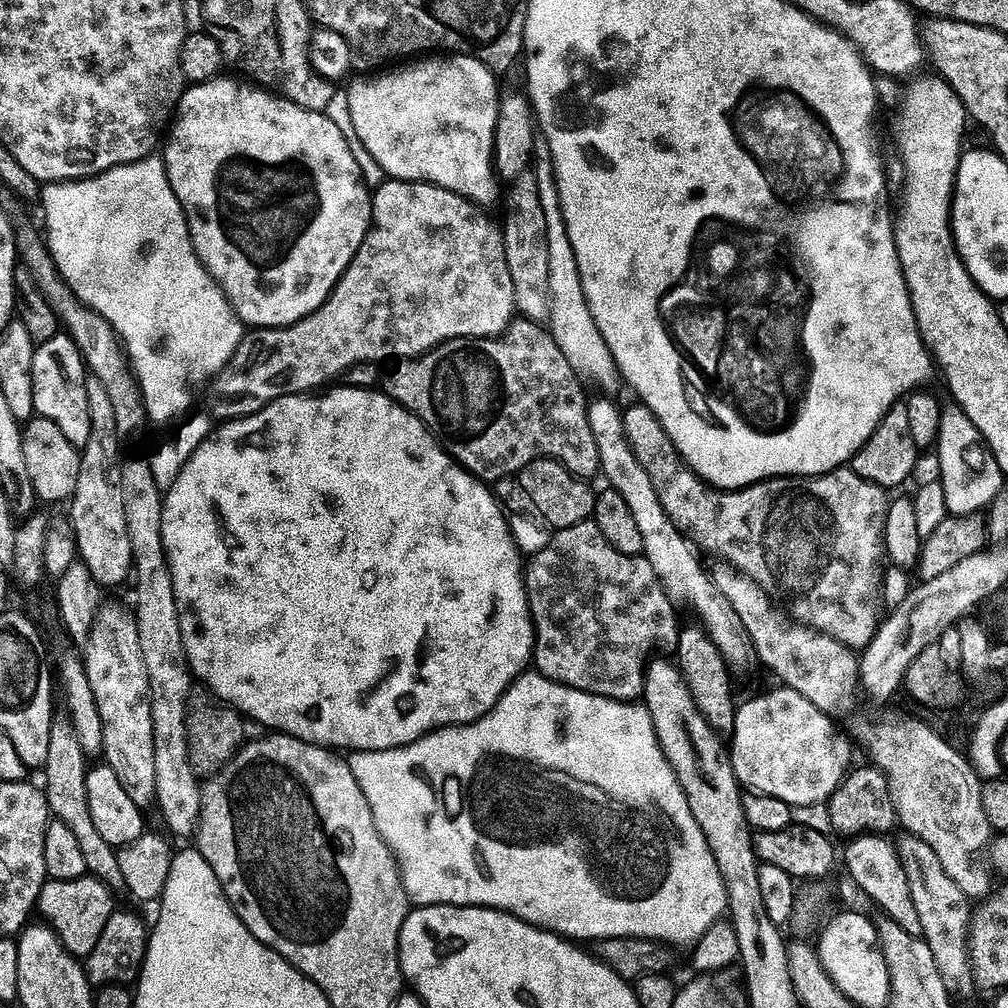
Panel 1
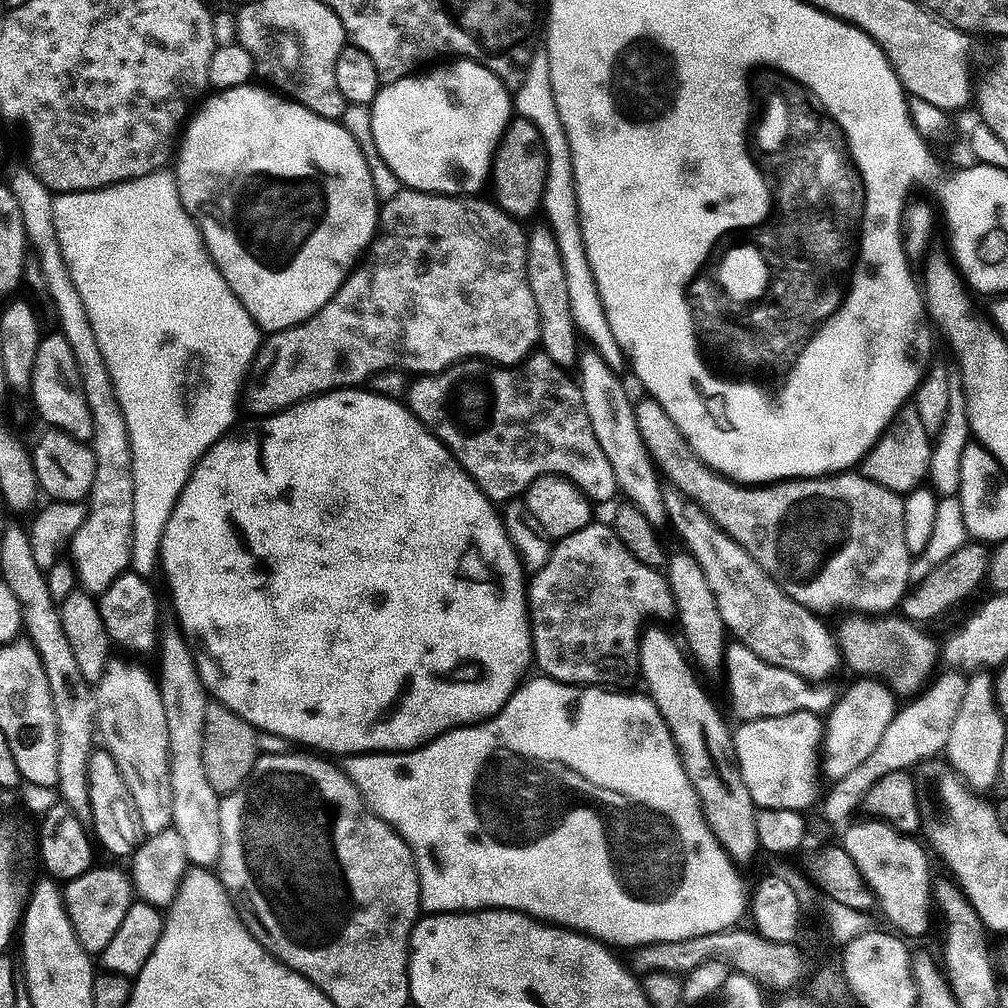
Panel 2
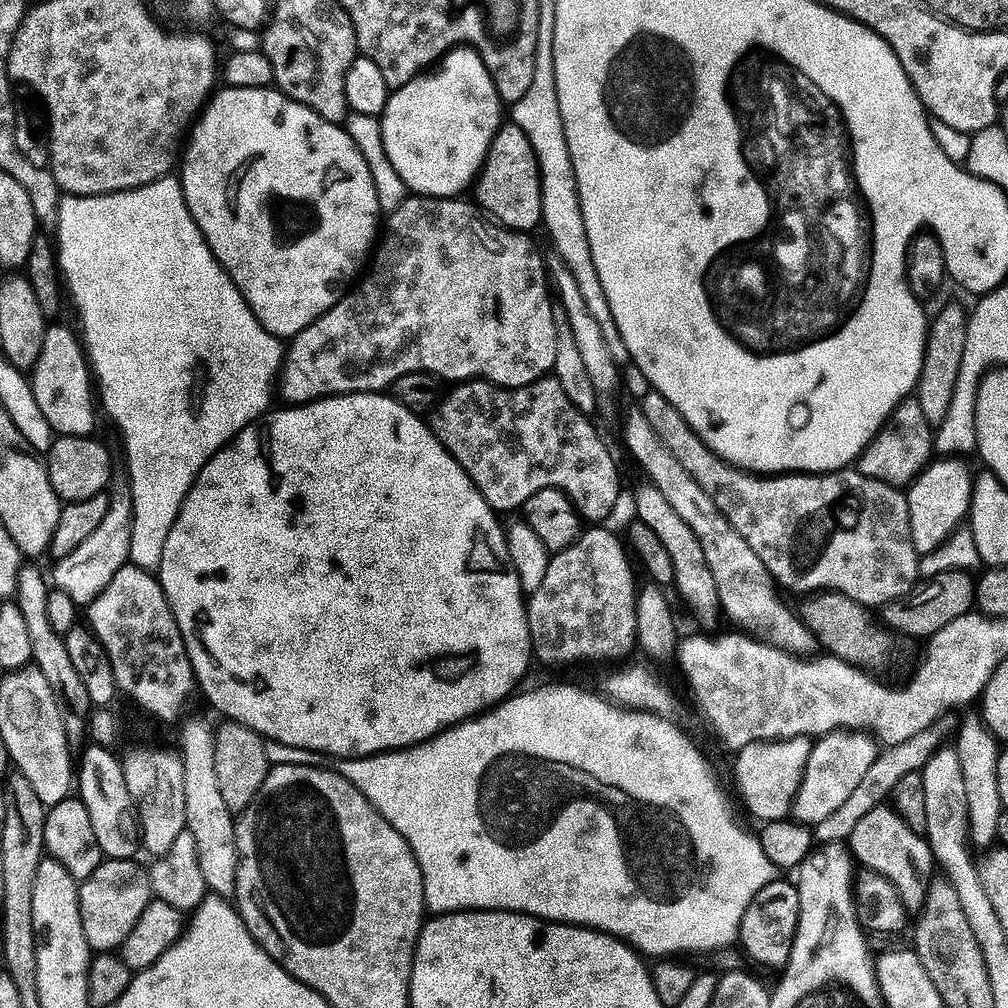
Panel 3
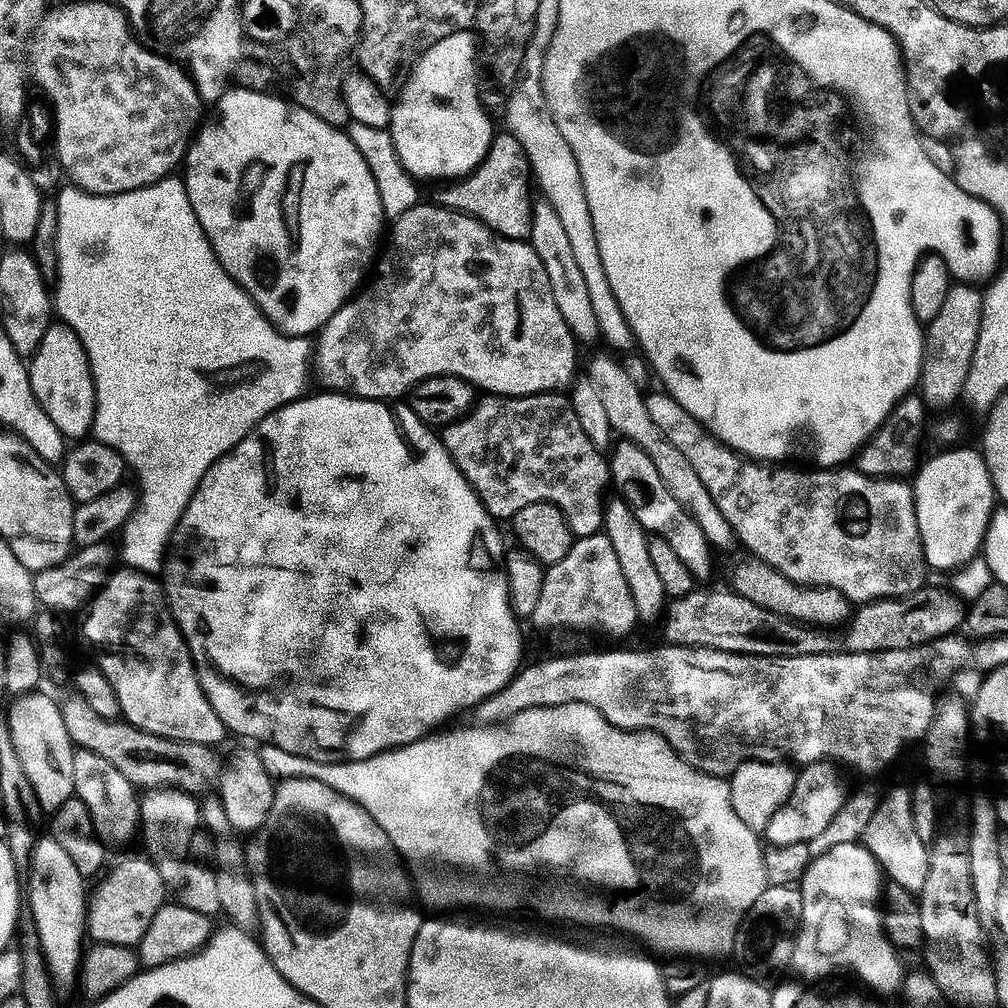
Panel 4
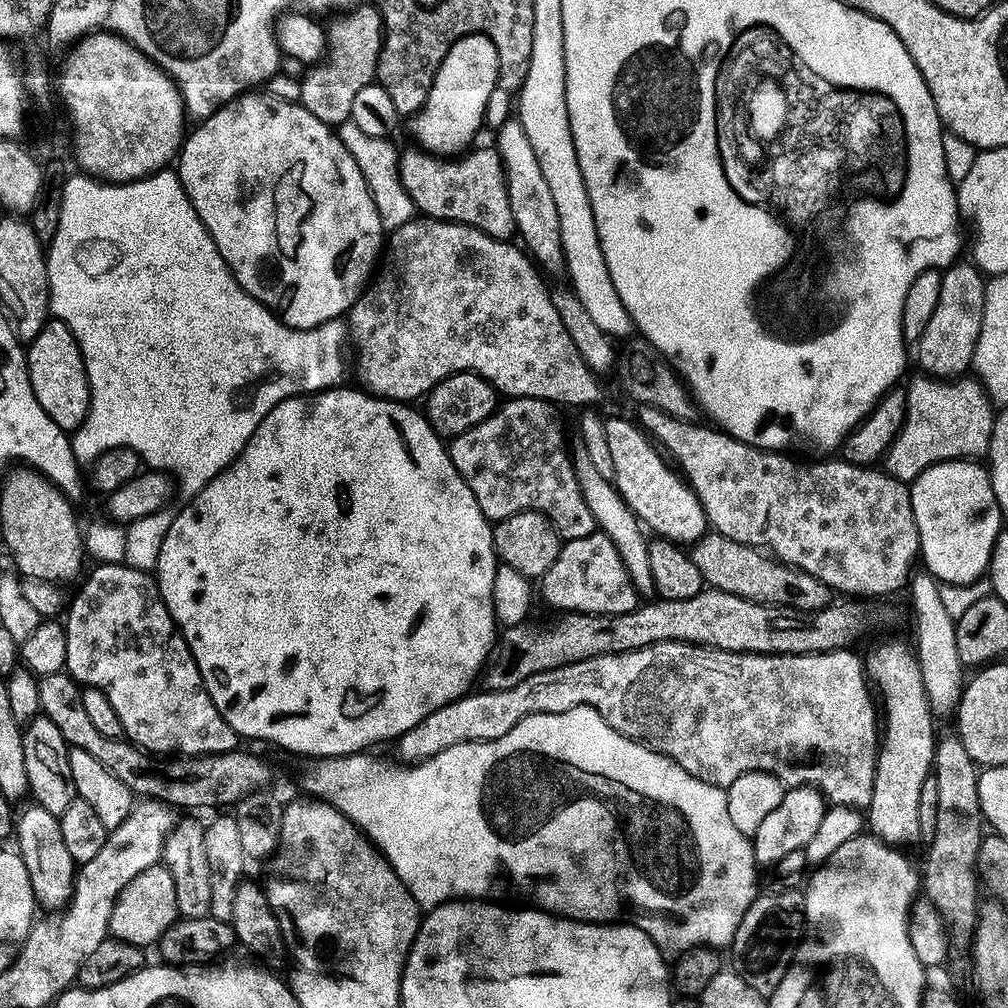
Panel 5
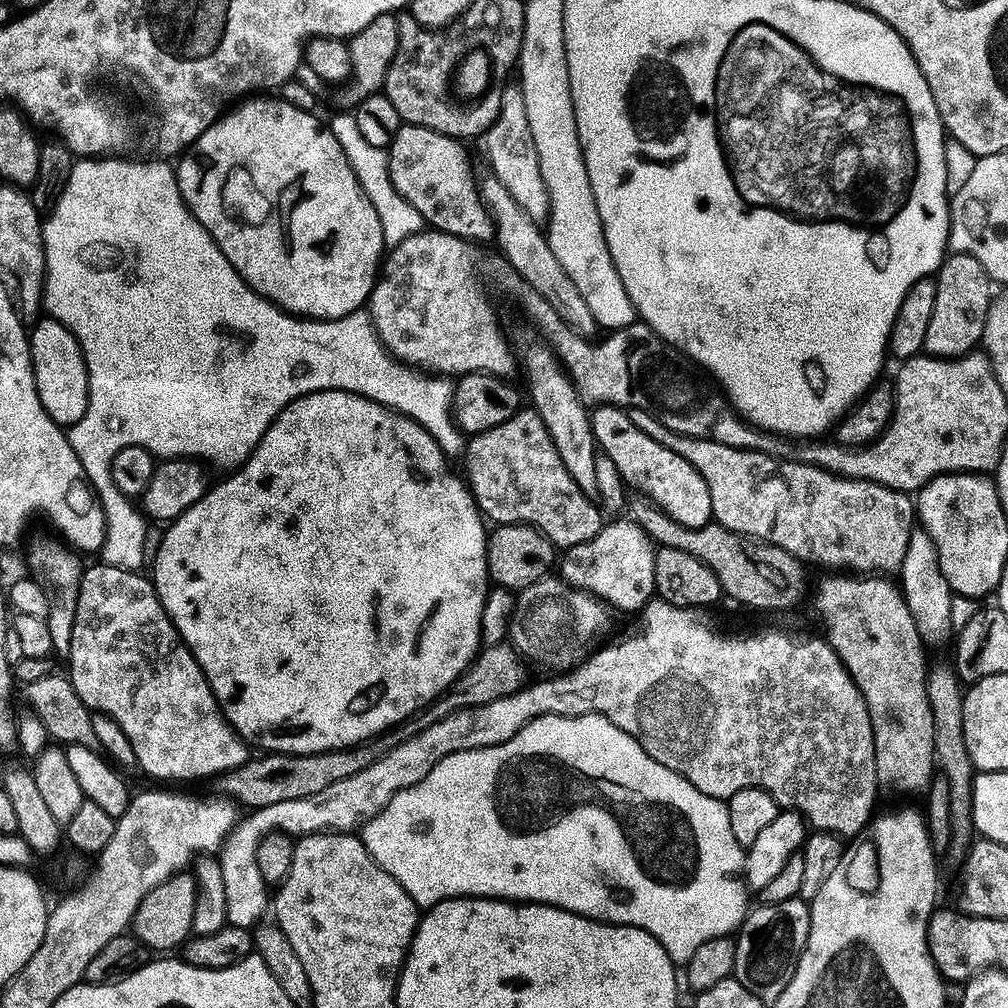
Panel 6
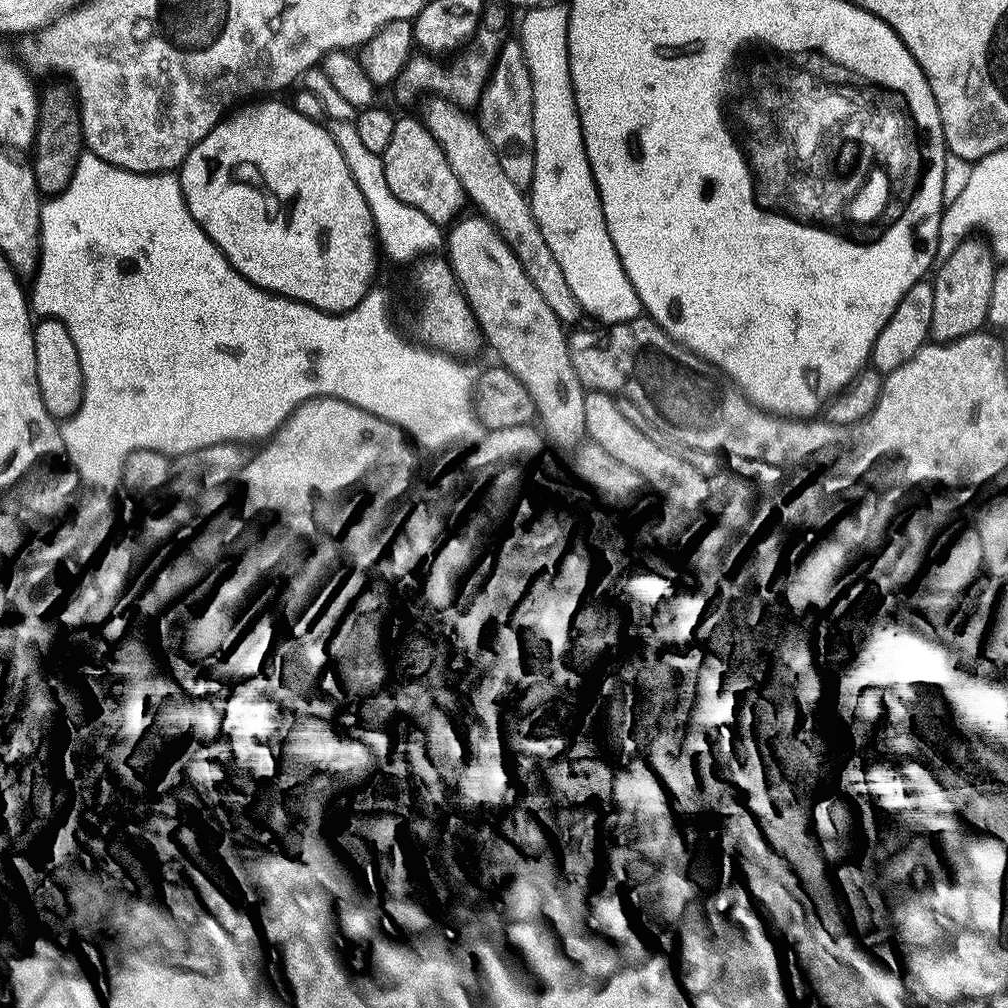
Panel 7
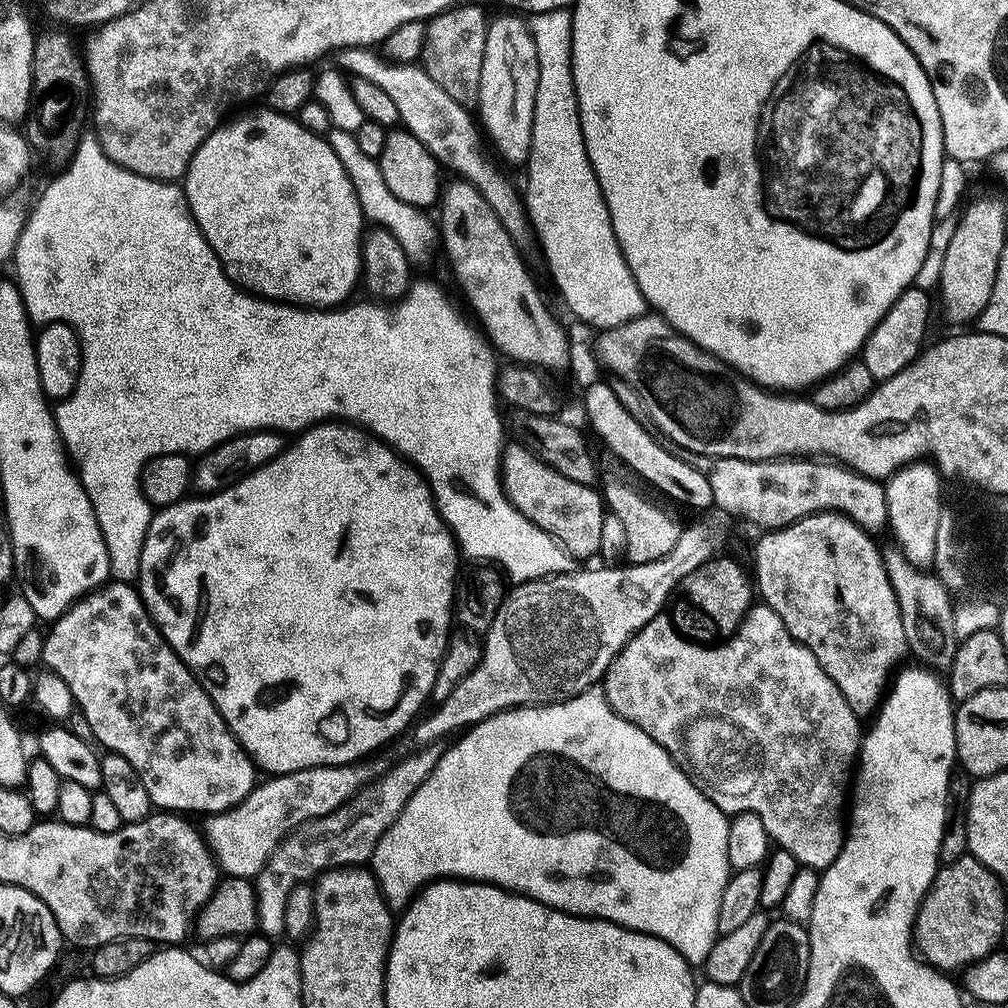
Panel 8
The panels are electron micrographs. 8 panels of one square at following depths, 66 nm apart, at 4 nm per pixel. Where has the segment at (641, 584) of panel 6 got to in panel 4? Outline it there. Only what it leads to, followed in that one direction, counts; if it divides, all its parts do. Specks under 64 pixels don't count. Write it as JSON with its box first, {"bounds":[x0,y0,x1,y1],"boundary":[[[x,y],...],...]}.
{"bounds":[530,534,638,636],"boundary":[[[607,534],[579,537],[573,543],[570,554],[566,554],[562,562],[551,565],[544,578],[542,596],[530,619],[530,624],[538,631],[560,632],[563,628],[573,628],[576,632],[597,632],[600,636],[628,636],[638,628],[634,594],[630,594],[630,586],[626,586],[626,574],[622,574],[618,554],[614,554],[614,546],[610,546]]]}

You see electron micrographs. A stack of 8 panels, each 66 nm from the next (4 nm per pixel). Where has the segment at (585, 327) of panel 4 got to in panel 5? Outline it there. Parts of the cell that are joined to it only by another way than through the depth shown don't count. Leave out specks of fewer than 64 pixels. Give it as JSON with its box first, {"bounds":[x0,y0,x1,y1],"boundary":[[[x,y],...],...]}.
{"bounds":[494,118,568,277],"boundary":[[[518,118],[508,120],[506,126],[499,128],[497,136],[500,137],[494,144],[504,163],[504,173],[508,176],[510,204],[514,210],[519,239],[524,239],[523,247],[545,273],[553,272],[563,277],[568,263],[562,246],[562,218],[558,218],[558,205],[554,203],[554,194],[542,174],[542,166],[538,166],[534,146]]]}

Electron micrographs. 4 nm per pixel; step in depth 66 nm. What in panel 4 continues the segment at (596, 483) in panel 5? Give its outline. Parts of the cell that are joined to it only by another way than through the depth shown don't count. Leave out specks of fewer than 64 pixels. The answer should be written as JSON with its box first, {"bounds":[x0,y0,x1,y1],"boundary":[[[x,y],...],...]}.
{"bounds":[604,498,670,624],"boundary":[[[623,498],[609,499],[604,510],[604,532],[610,538],[610,546],[614,546],[614,554],[618,554],[618,563],[622,565],[622,574],[626,574],[626,586],[630,586],[630,594],[634,594],[634,606],[639,623],[652,624],[663,621],[670,599],[657,568],[650,558],[650,536],[644,531],[642,522],[632,513],[632,508]]]}

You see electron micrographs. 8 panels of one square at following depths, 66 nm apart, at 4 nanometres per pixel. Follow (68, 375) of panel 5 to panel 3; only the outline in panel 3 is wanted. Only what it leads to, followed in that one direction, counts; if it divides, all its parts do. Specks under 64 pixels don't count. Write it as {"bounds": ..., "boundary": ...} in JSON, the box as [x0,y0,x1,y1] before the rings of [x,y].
{"bounds":[30,323,98,438],"boundary":[[[53,323],[49,327],[41,357],[30,372],[30,383],[38,410],[46,414],[46,422],[50,422],[53,433],[82,438],[95,433],[98,400],[94,395],[94,376],[90,371],[86,348],[81,337],[73,332],[60,324]]]}

